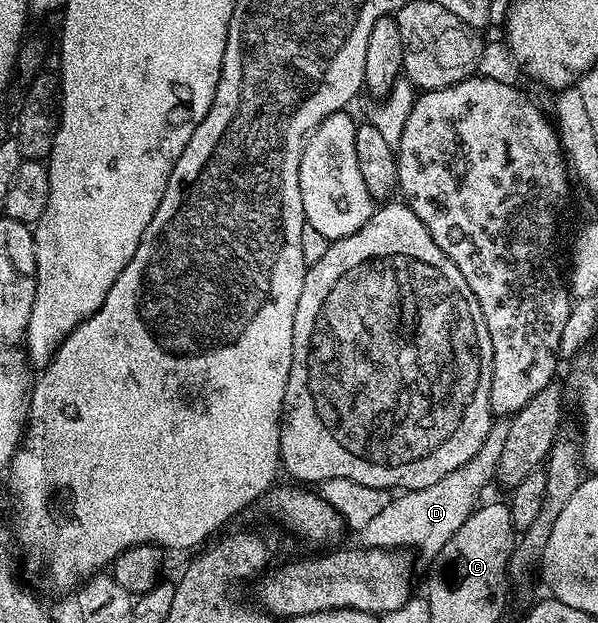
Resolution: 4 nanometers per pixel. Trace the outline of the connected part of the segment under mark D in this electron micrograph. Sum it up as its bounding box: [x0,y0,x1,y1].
[358,418,510,561]

